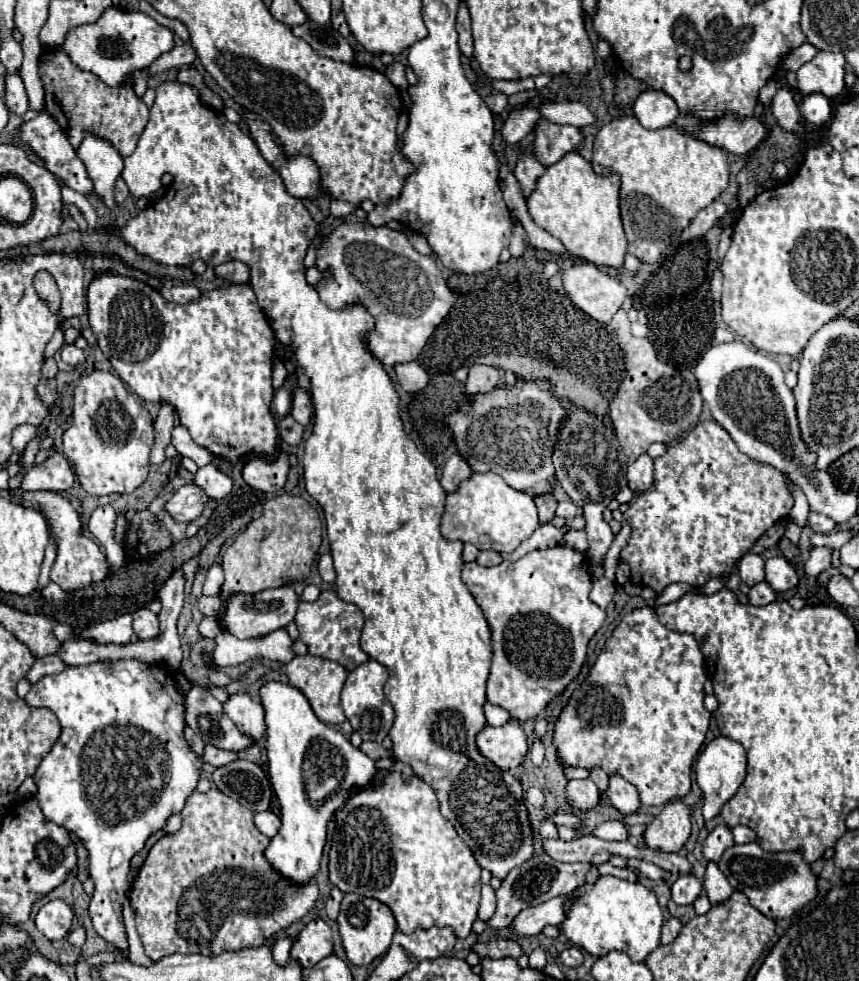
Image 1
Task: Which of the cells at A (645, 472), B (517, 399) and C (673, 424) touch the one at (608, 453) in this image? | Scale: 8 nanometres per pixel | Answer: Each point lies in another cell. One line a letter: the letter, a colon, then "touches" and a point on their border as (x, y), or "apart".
A: touches (626, 473)
B: touches (555, 442)
C: touches (620, 446)

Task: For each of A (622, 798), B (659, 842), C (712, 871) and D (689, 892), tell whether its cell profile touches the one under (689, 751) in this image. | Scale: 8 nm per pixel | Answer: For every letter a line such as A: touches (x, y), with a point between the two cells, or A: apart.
A: touches (629, 783)
B: touches (671, 800)
C: apart
D: apart

